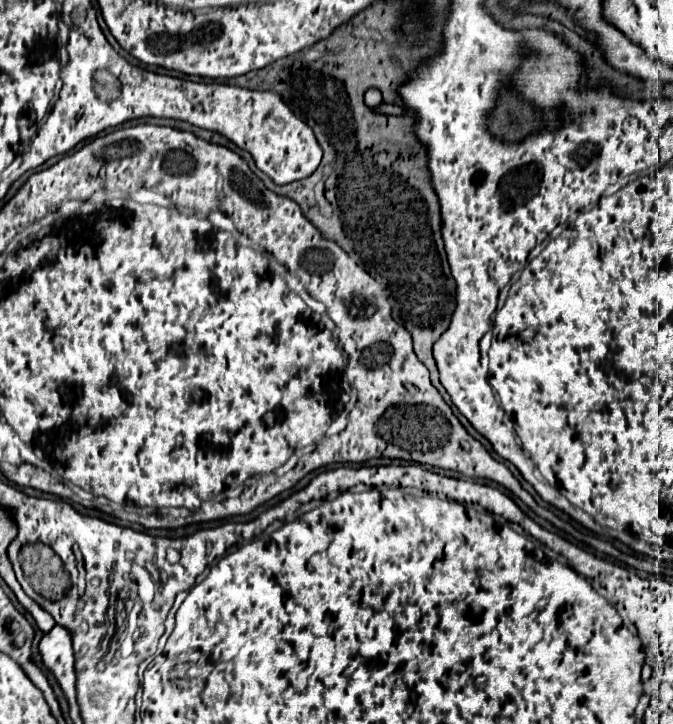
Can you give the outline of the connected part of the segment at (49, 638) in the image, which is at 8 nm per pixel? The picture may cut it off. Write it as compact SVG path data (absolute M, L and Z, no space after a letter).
M54 626L48 634L42 636L38 650L42 656L42 664L56 678L60 690L64 692L66 702L72 704L72 696L76 692L74 690L76 674L74 674L74 652L72 652L70 634L64 628Z

